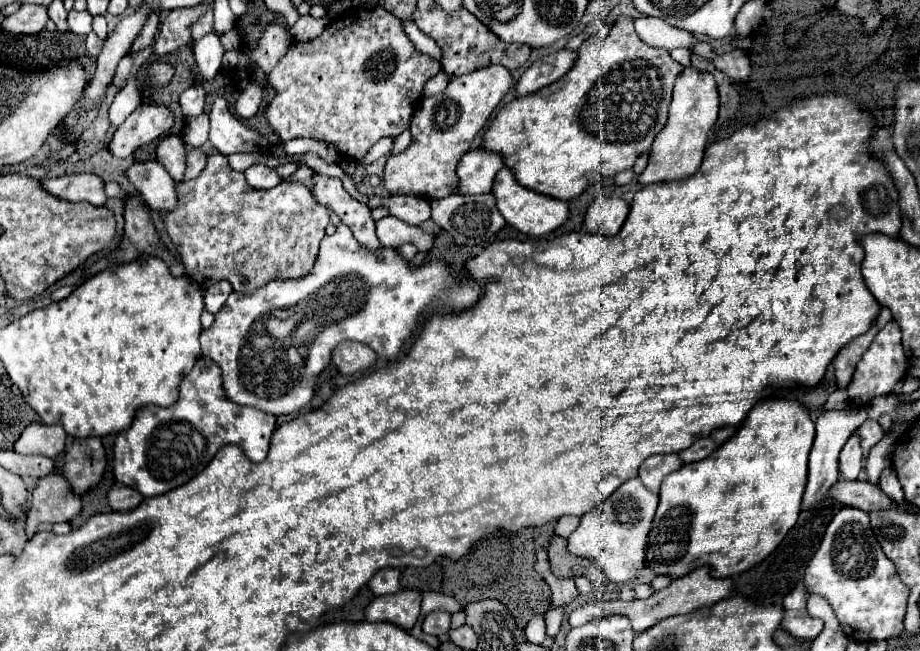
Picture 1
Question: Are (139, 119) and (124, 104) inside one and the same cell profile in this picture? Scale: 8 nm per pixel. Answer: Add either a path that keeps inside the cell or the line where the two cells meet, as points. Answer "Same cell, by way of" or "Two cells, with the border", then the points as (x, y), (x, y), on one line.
Two cells, with the border (108, 149), (114, 132), (142, 104)

